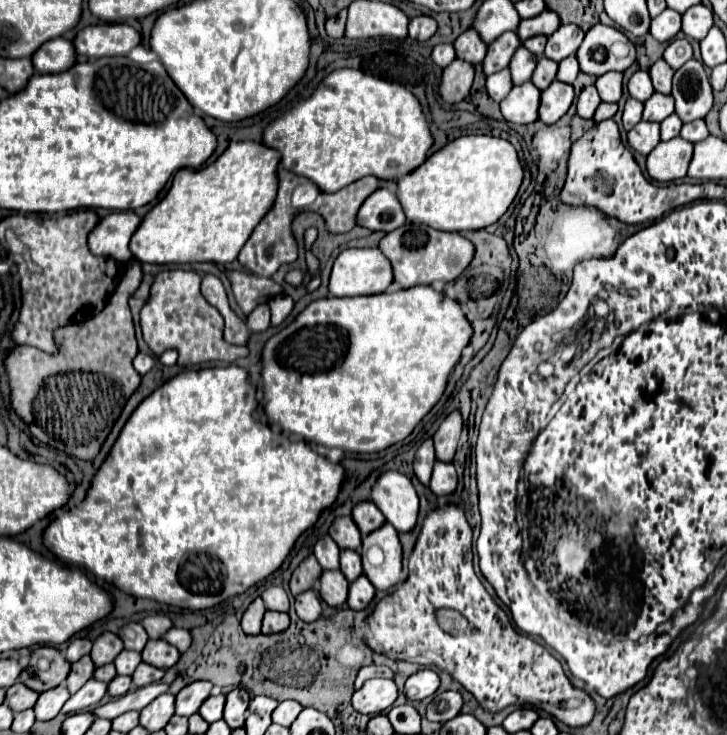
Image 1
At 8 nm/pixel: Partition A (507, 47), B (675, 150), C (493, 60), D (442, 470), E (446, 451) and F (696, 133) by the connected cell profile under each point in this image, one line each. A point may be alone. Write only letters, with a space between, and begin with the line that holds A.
A C
B
D
E
F

